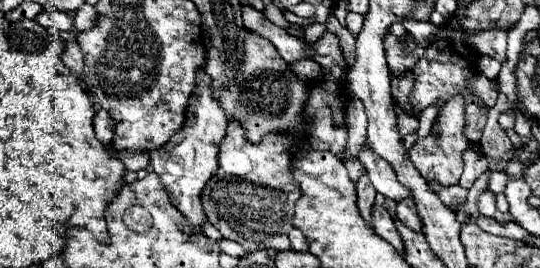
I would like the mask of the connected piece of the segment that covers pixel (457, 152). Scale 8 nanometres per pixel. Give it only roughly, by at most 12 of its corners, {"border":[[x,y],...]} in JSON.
{"border":[[450,97],[410,149],[422,177],[456,185],[470,149],[466,99]]}

